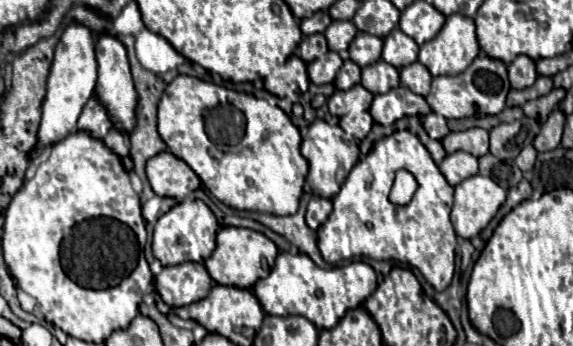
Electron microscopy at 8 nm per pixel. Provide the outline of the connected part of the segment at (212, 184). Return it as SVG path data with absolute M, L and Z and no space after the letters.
M178 75L166 89L158 103L158 133L168 145L168 151L174 153L178 159L186 161L192 171L200 177L204 187L220 199L224 205L240 209L240 211L262 211L272 215L294 215L298 211L302 187L308 173L308 163L300 155L300 143L302 137L298 133L298 127L290 121L290 117L278 107L270 105L266 99L258 99L254 95L238 93L226 89L222 99L232 103L236 109L240 109L246 117L246 135L238 145L214 145L206 135L203 113L214 105L218 105L218 85L206 83L202 79L190 77L190 75Z

